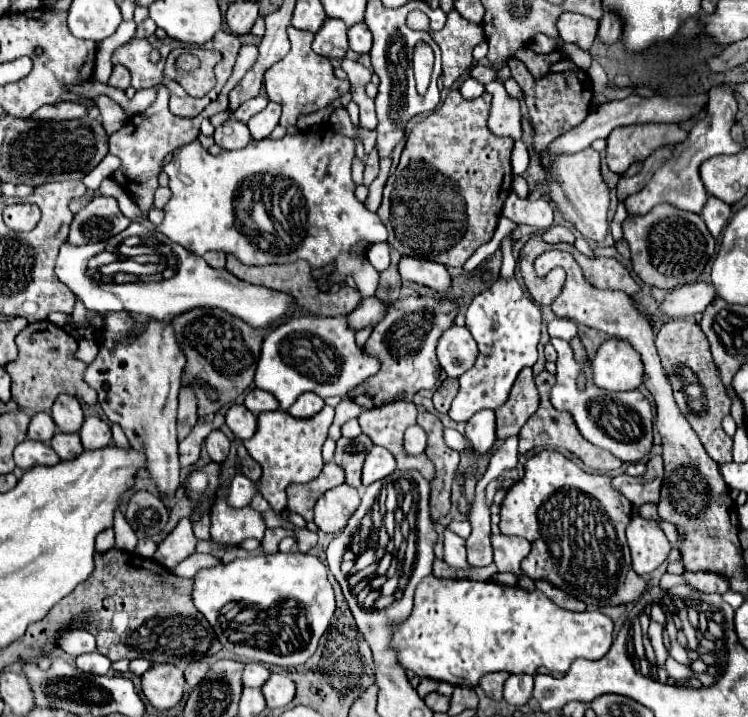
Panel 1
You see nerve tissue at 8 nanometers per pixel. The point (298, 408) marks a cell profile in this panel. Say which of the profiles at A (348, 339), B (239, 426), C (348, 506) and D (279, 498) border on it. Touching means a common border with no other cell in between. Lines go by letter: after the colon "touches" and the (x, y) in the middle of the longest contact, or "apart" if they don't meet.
A: touches (303, 393)
B: apart
C: apart
D: touches (304, 418)

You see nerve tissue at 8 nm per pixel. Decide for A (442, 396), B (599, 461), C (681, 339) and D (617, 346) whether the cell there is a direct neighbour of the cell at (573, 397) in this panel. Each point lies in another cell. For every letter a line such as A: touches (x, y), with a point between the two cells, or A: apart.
A: apart
B: touches (576, 425)
C: apart
D: touches (606, 389)

